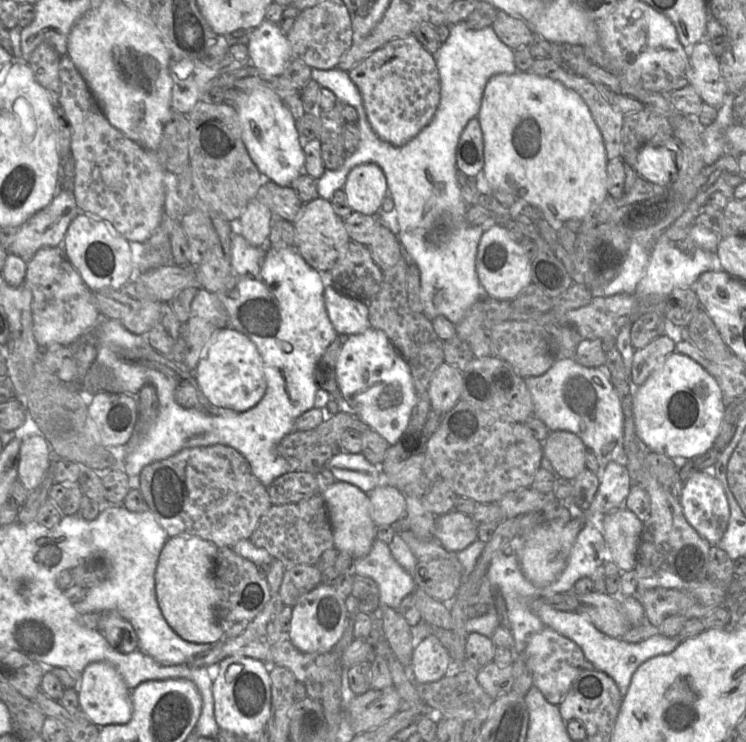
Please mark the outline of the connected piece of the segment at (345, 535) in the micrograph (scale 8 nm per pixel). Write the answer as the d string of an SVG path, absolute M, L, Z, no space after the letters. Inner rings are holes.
M336 480L322 486L322 497L332 528L334 548L349 553L354 559L369 554L377 538L377 526L370 515L368 494L353 484Z

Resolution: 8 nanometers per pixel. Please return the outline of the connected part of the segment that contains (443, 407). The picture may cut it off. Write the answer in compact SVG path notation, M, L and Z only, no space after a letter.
M446 361L442 362L434 372L428 389L431 408L447 413L461 399L462 385L461 371Z

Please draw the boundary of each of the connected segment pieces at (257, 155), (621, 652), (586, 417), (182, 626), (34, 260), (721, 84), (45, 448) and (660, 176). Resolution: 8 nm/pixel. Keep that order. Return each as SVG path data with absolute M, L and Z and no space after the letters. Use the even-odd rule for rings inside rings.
M266 87L240 91L236 111L242 130L242 140L249 156L261 174L279 186L288 187L304 171L303 146L296 120L284 101Z
M543 597L530 599L528 608L546 627L550 627L575 642L581 648L587 662L594 669L606 673L615 681L622 697L629 688L634 672L642 663L652 657L672 652L682 641L678 638L666 637L661 634L653 635L636 643L628 643L619 638L612 638L600 632L585 614L577 611L554 609Z
M570 357L556 359L544 374L524 379L531 393L534 416L542 420L551 431L564 430L580 437L596 456L599 481L610 462L625 465L624 414L610 376L599 368L582 366Z
M169 537L160 553L155 572L156 598L168 625L183 640L198 644L216 644L225 635L217 622L219 588L214 577L218 547L199 537Z
M62 247L39 249L28 261L24 283L32 292L33 334L40 348L50 344L67 345L100 320L92 291L67 259Z
M708 35L702 41L687 49L690 60L689 83L694 87L704 103L719 108L726 94L729 93L720 70L719 58L713 53L708 43Z
M41 434L21 439L18 481L28 491L39 486L51 463L51 449Z
M647 143L638 153L635 169L647 181L669 186L678 176L677 154L664 145Z

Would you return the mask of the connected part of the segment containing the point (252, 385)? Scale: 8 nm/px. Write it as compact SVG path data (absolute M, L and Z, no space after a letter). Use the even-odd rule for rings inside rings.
M226 327L206 343L193 372L197 389L211 405L241 413L254 407L264 396L267 383L263 360L254 343L243 333Z

